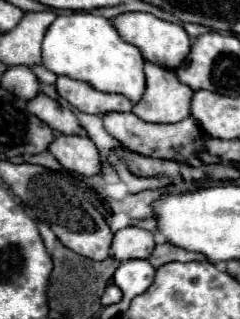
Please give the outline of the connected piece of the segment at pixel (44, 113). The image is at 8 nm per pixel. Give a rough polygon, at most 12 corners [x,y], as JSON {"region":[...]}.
{"region":[[44,93],[30,99],[32,115],[60,133],[82,131],[76,115]]}

